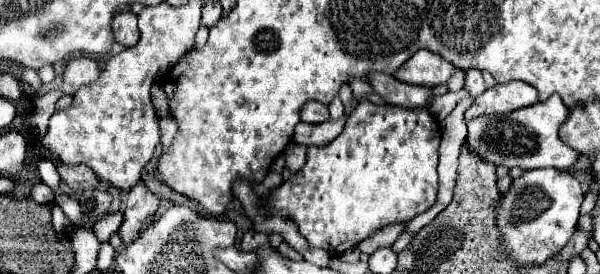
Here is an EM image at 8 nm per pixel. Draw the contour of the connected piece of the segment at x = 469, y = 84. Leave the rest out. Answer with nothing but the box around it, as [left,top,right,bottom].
[465,70,487,96]

